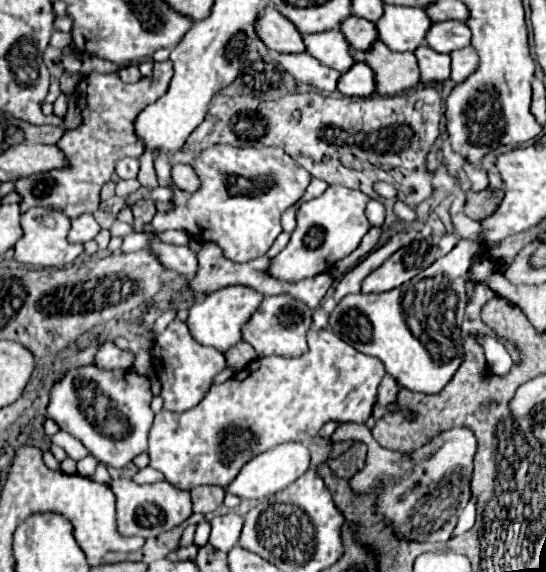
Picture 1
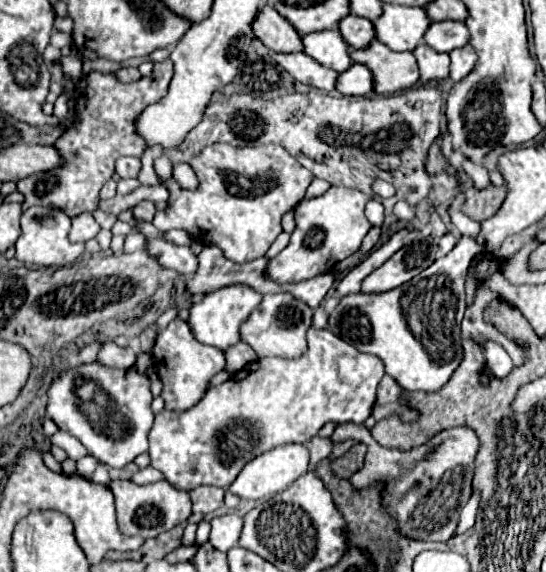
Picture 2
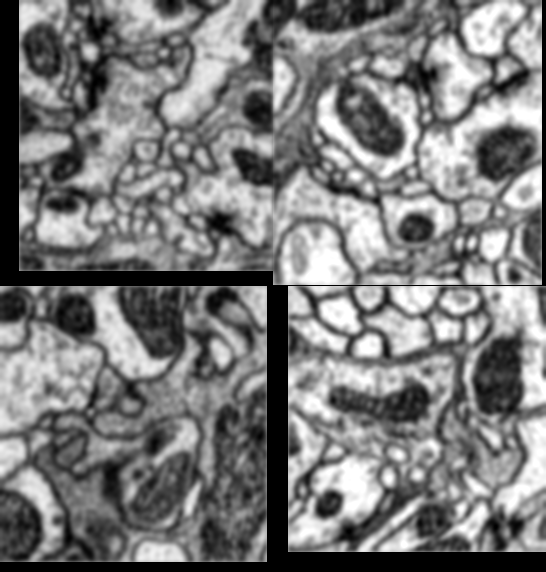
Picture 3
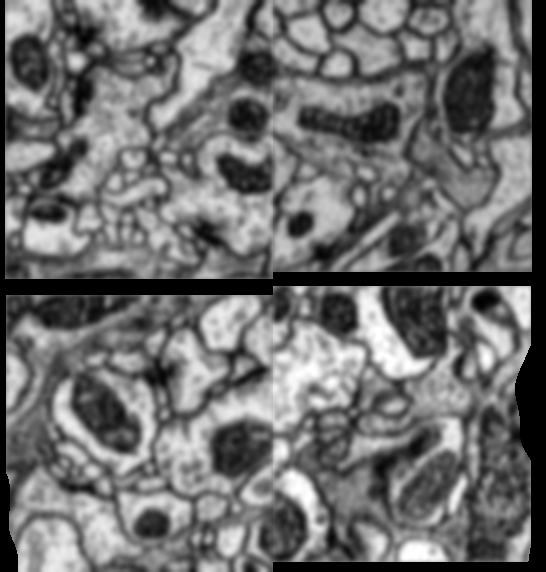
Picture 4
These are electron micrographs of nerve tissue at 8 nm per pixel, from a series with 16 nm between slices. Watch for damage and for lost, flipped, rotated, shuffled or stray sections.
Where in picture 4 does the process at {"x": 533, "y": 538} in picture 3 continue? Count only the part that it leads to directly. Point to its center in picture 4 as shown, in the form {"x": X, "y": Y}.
{"x": 500, "y": 249}

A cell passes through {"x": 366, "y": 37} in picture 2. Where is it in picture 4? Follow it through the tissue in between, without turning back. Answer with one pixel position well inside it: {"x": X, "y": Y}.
{"x": 340, "y": 15}

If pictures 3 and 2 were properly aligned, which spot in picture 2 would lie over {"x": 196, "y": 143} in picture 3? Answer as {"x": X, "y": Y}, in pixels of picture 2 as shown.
{"x": 178, "y": 158}

